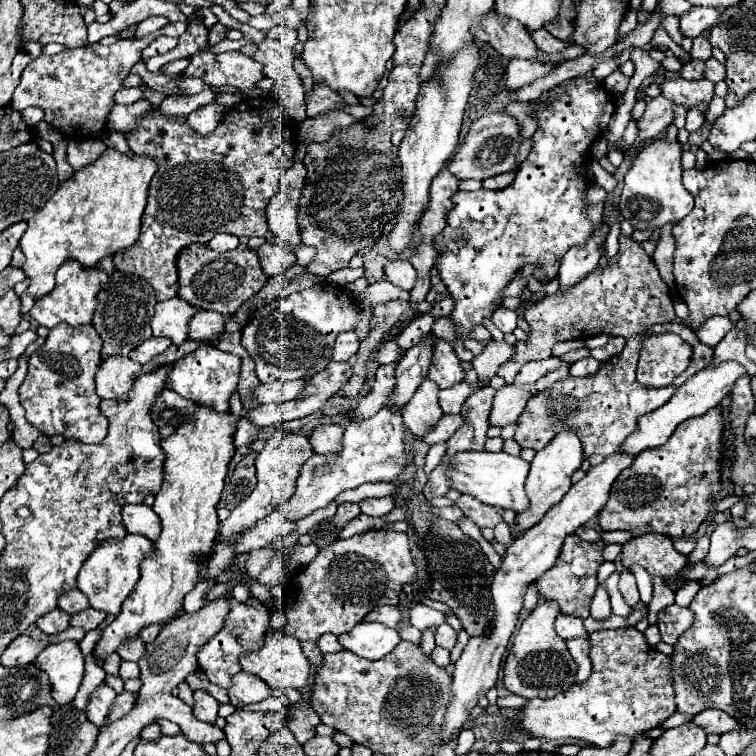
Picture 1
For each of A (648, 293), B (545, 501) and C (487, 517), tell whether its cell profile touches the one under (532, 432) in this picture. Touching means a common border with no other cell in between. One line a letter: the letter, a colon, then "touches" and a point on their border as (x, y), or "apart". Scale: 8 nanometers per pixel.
A: touches (660, 322)
B: touches (563, 431)
C: apart

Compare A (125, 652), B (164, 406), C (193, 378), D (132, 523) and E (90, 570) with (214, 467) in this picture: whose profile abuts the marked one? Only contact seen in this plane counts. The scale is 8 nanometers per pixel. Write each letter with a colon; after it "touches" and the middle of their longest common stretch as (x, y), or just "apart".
A: touches (126, 641)
B: touches (189, 419)
C: touches (214, 410)
D: touches (160, 522)
E: touches (139, 577)

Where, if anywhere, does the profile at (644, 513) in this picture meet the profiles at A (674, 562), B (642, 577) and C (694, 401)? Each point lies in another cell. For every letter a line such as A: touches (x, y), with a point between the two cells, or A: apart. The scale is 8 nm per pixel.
A: touches (656, 532)
B: apart
C: touches (674, 430)

